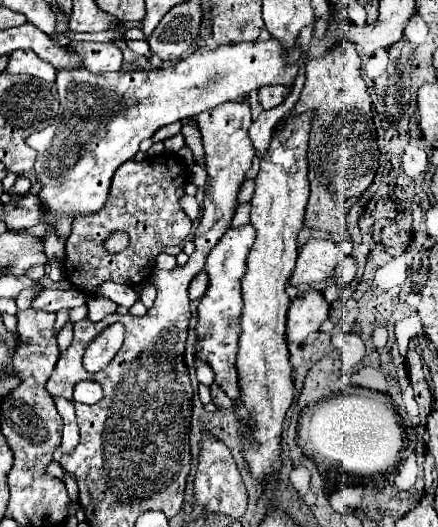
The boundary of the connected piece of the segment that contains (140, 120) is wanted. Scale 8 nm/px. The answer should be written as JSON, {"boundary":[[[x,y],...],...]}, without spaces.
{"boundary":[[[266,40],[266,42],[226,44],[226,46],[218,46],[216,50],[208,46],[198,46],[188,58],[172,66],[152,68],[152,70],[100,72],[100,74],[94,74],[86,68],[58,70],[58,78],[56,78],[56,88],[60,96],[58,116],[54,118],[54,124],[44,128],[42,132],[30,134],[26,140],[38,152],[34,172],[36,172],[36,180],[42,182],[40,198],[48,210],[46,222],[54,224],[56,216],[66,212],[72,212],[76,216],[76,214],[100,210],[108,198],[108,188],[114,172],[118,170],[120,164],[134,158],[142,140],[152,138],[154,132],[166,124],[186,122],[198,116],[198,112],[206,112],[210,108],[216,108],[218,104],[238,100],[246,96],[250,90],[270,84],[292,86],[298,72],[298,60],[300,60],[300,46],[294,50],[284,50],[282,44],[278,44],[278,40]]]}

